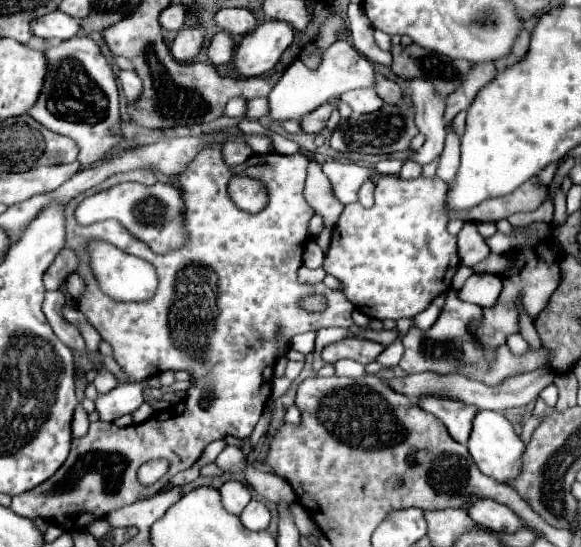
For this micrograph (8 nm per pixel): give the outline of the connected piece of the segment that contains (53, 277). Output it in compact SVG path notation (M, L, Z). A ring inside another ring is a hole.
M65 247L57 259L53 261L53 265L45 271L45 289L53 291L53 289L59 289L59 285L77 269L79 265L79 257L73 249Z

